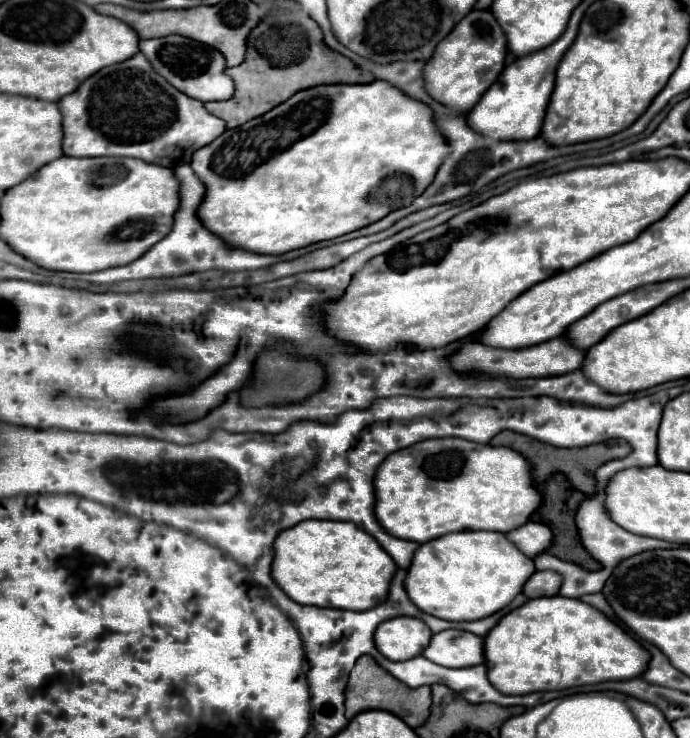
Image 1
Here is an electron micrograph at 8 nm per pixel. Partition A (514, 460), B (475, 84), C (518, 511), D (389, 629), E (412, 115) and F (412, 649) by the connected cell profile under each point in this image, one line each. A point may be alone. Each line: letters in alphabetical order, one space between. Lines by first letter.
A C
B
D F
E

